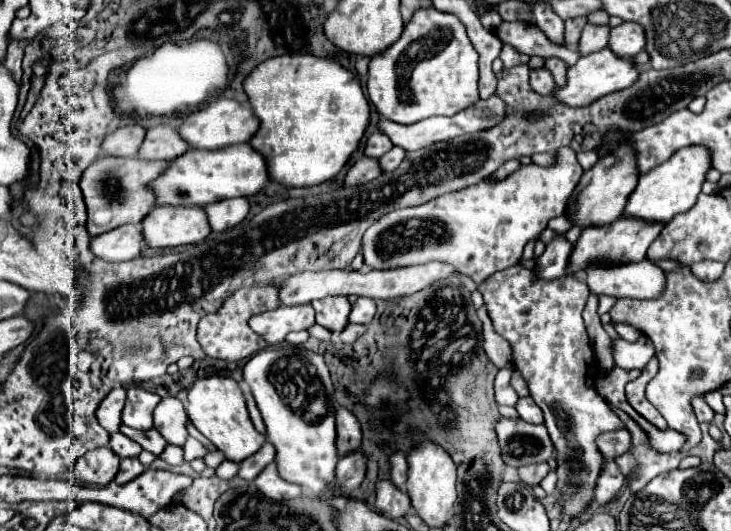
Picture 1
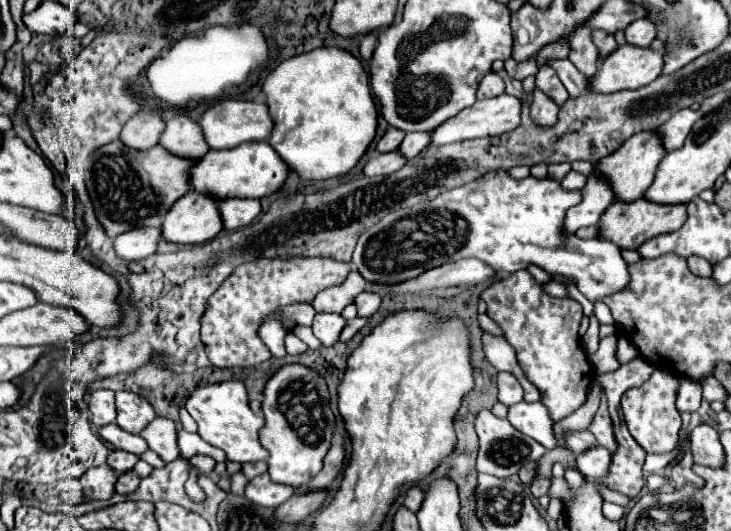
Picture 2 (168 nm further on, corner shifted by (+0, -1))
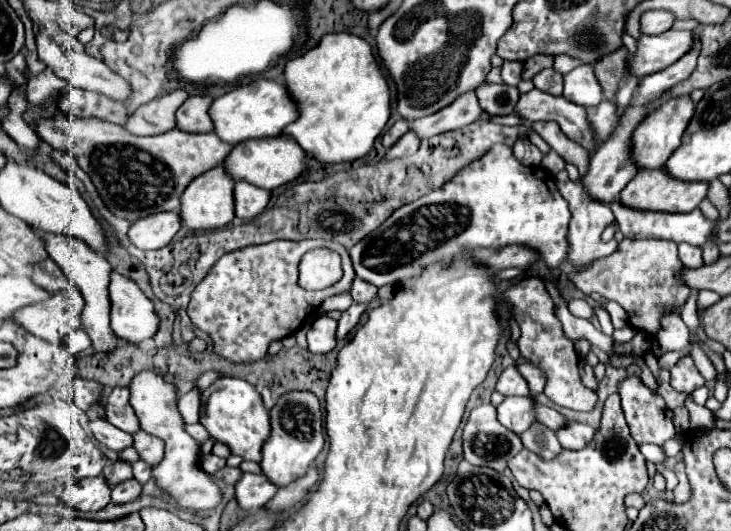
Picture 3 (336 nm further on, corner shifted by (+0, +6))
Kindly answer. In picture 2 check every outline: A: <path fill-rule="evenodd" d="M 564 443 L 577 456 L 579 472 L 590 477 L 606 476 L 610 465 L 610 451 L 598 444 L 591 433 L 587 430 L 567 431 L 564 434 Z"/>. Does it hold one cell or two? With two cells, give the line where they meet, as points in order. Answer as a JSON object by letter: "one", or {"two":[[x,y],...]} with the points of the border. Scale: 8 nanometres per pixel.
{"A":{"two":[[597,444],[595,443],[576,455]]}}

